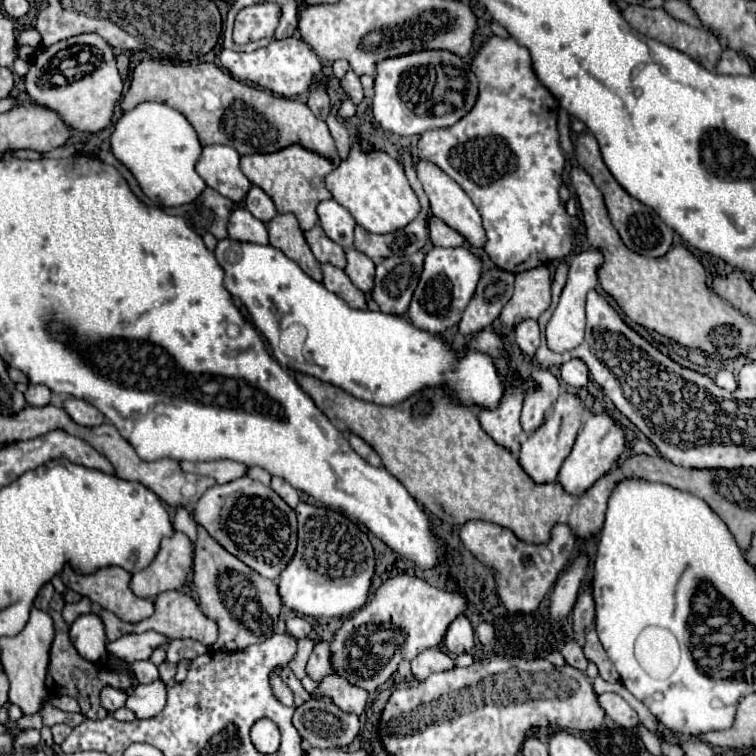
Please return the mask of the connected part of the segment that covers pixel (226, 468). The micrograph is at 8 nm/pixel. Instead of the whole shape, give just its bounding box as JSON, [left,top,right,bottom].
[181,459,249,485]

